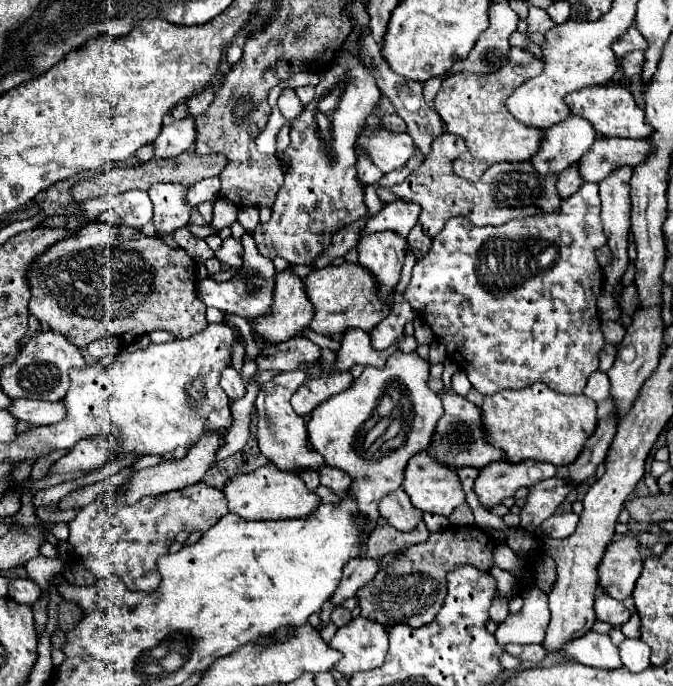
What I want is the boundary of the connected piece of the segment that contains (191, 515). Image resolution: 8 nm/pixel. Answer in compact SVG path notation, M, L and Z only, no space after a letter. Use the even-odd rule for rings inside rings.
M204 481L182 491L160 495L160 499L152 503L152 507L148 507L148 497L136 501L136 507L108 507L104 501L112 497L112 493L114 487L106 489L96 497L94 503L78 511L76 519L70 521L68 543L74 547L78 563L84 565L94 577L102 579L106 575L118 575L130 591L152 593L160 585L156 559L162 555L162 535L172 539L180 531L206 533L212 525L218 523L222 515L228 513L226 495Z

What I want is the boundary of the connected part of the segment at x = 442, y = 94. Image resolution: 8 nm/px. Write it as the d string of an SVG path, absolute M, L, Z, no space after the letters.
M534 57L524 59L528 65L522 69L518 61L520 59L516 59L516 67L506 65L504 69L490 75L476 75L466 71L454 73L442 81L442 87L434 97L434 107L446 129L466 139L470 151L468 155L462 155L454 161L454 171L468 181L480 179L488 167L500 161L530 161L532 155L536 155L536 147L540 147L540 135L544 135L544 131L536 127L524 127L524 123L514 119L506 107L506 99L516 87L520 87L522 81L526 81L530 75L538 75L544 63L542 59Z

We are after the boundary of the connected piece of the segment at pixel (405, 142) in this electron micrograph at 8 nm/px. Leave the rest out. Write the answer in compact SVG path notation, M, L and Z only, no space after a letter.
M366 129L360 133L358 143L382 173L400 169L416 153L416 145L408 133L388 133L386 129Z

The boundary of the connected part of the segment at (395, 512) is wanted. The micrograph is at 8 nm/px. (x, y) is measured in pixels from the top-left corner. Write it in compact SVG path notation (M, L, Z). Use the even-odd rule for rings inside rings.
M396 489L380 501L380 515L398 531L414 531L422 521L422 511L410 503L404 489Z

